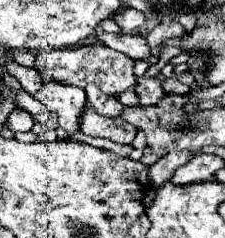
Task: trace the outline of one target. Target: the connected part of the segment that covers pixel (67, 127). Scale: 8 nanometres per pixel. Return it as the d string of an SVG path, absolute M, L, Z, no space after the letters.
M44 83L34 95L44 107L58 113L58 139L68 141L80 131L80 117L86 109L86 93L78 87L62 87L62 83Z

